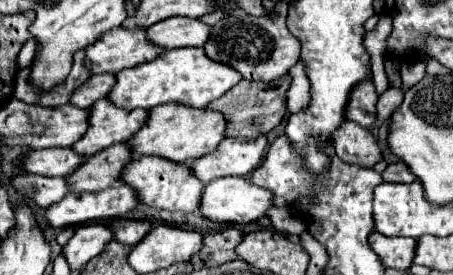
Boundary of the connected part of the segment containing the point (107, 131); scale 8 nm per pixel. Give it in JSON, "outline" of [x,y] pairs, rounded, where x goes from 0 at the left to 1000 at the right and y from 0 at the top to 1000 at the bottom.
{"outline":[[[223,356],[196,400],[192,480],[157,531],[157,545],[174,567],[205,567],[249,524],[285,509],[320,436],[320,400],[272,400],[236,371],[236,356]]]}

